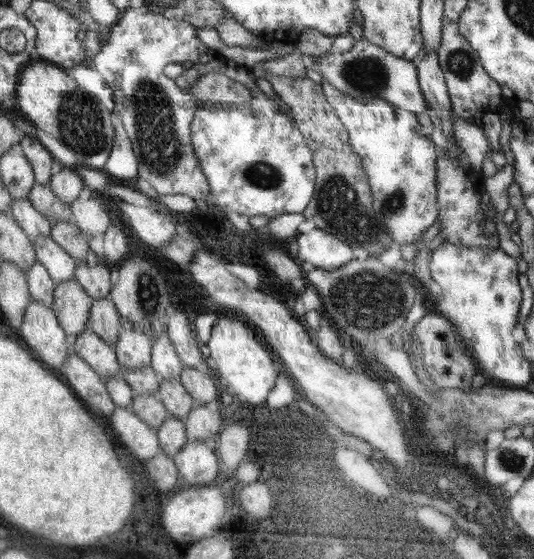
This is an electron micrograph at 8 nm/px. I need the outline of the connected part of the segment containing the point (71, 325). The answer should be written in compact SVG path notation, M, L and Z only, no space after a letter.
M66 280L54 288L54 301L51 309L61 328L68 335L77 335L86 329L88 312L93 301L94 299L76 280Z

